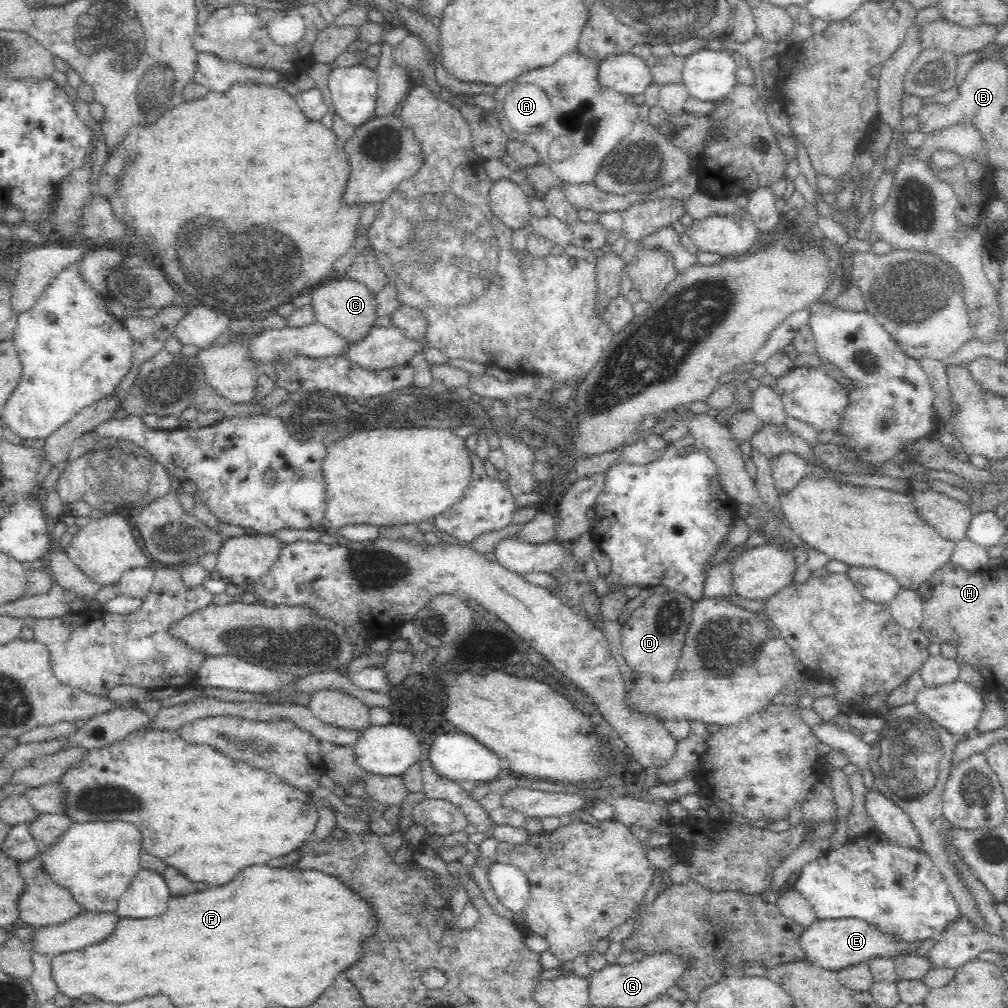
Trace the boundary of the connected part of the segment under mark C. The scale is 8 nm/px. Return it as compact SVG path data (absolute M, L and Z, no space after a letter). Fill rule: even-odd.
M332 276L316 286L311 293L316 321L334 329L348 341L358 343L364 340L368 332L377 325L379 316L376 293L362 281Z

